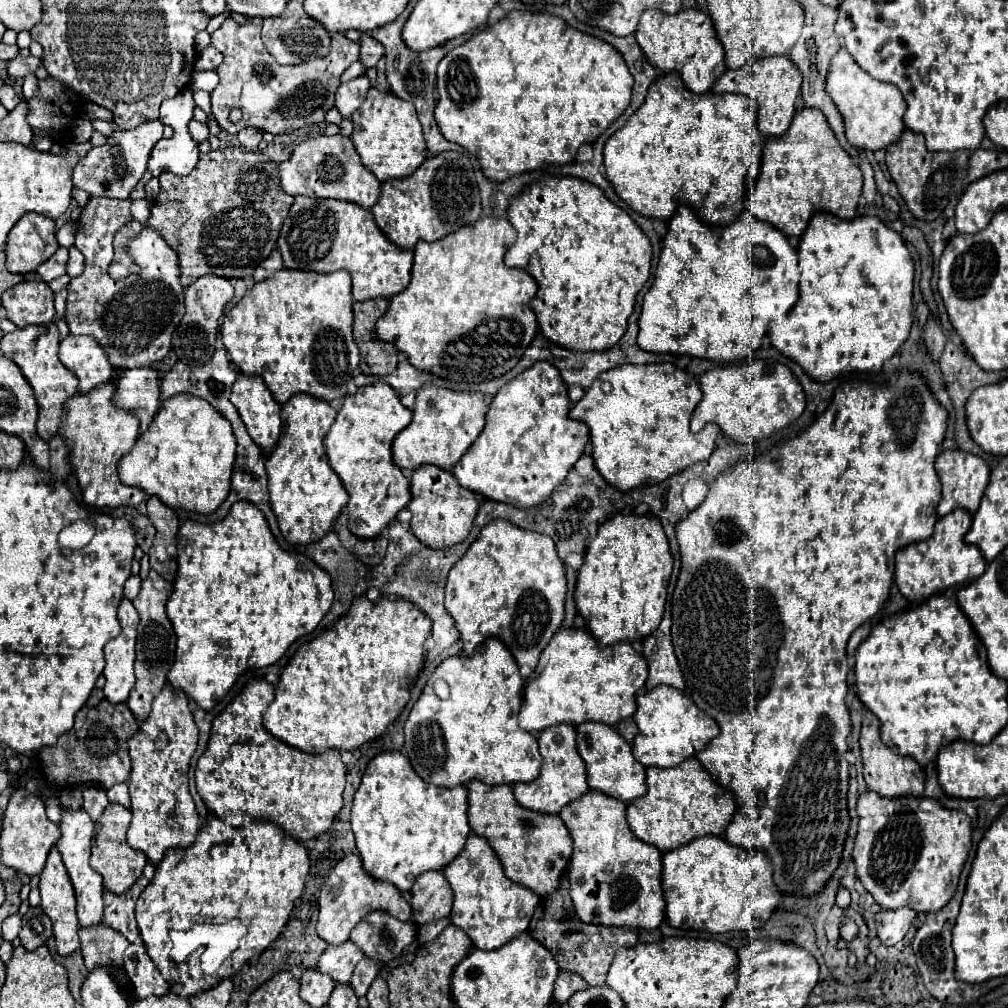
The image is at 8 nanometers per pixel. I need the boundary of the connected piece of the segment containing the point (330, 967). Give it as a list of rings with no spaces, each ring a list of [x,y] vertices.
[[[346,942],[344,946],[328,946],[320,956],[318,970],[328,974],[336,984],[350,984],[352,972],[362,958],[364,954],[360,954],[352,942]]]

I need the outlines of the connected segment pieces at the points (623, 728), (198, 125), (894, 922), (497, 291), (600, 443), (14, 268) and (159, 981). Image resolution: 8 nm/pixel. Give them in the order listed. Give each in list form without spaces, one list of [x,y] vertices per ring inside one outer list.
[[[626,718],[624,722],[620,722],[620,724],[618,724],[618,732],[620,732],[620,736],[622,736],[628,744],[632,744],[632,740],[634,740],[634,736],[636,736],[636,724],[634,724],[634,720],[632,720],[632,718]]]
[[[190,120],[190,134],[196,142],[202,142],[208,138],[208,126],[204,122],[198,122],[198,120]]]
[[[904,908],[904,910],[886,910],[886,912],[880,912],[876,916],[876,928],[878,928],[878,938],[884,946],[894,946],[898,944],[910,924],[914,922],[916,914],[912,914],[912,910]]]
[[[480,218],[474,226],[464,226],[440,242],[418,242],[414,248],[412,282],[404,292],[390,298],[388,312],[376,322],[378,338],[404,352],[414,368],[450,382],[478,384],[504,376],[524,356],[538,330],[530,308],[530,300],[538,290],[536,280],[522,270],[504,266],[502,260],[506,246],[514,240],[516,230],[506,218]]]
[[[674,364],[618,366],[596,378],[584,398],[572,406],[570,418],[590,428],[594,466],[604,480],[618,490],[632,490],[662,482],[710,458],[720,428],[708,424],[698,434],[690,432],[690,418],[700,398],[698,380]]]
[[[24,214],[8,234],[6,266],[14,274],[28,274],[46,262],[56,250],[54,220],[40,214]]]
[[[130,944],[130,948],[124,952],[124,970],[128,978],[134,984],[134,990],[140,998],[146,996],[164,996],[168,994],[170,986],[162,978],[160,970],[154,966],[154,962],[148,958],[142,944]]]

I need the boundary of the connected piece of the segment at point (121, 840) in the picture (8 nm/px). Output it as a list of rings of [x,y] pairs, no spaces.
[[[108,804],[102,818],[96,822],[96,838],[94,838],[94,846],[92,846],[90,866],[102,874],[106,890],[110,890],[114,894],[124,894],[140,878],[142,868],[148,862],[144,858],[144,854],[140,854],[138,850],[132,850],[126,844],[128,826],[130,826],[130,810],[120,804]]]

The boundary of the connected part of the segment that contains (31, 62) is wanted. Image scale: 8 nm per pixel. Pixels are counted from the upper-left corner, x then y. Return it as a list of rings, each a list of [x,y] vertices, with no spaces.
[[[16,56],[16,58],[12,58],[12,60],[6,62],[6,72],[10,76],[14,76],[14,78],[24,78],[26,72],[36,72],[36,68],[40,64],[42,64],[40,58],[34,58],[34,56],[28,56],[28,58]]]

